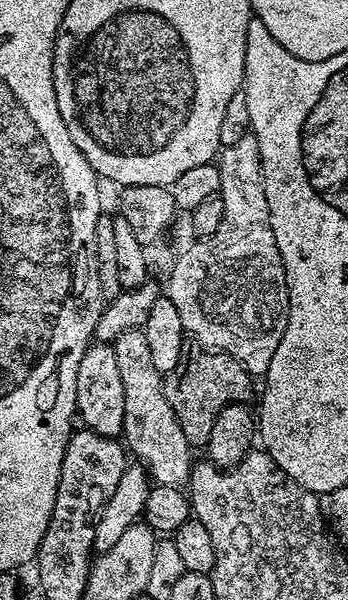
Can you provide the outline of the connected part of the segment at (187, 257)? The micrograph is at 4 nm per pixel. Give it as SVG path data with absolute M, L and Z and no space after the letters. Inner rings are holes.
M249 131L242 135L242 139L223 146L218 154L218 164L222 224L218 231L214 231L214 235L193 240L193 245L173 263L168 289L166 285L166 296L178 310L185 334L191 340L208 349L215 349L217 353L238 359L238 363L242 363L248 373L264 375L270 367L270 359L274 359L278 339L282 339L282 331L286 331L288 288L282 255L278 251L278 243L274 243L274 231L270 227L270 207L266 203L266 187L256 134Z

